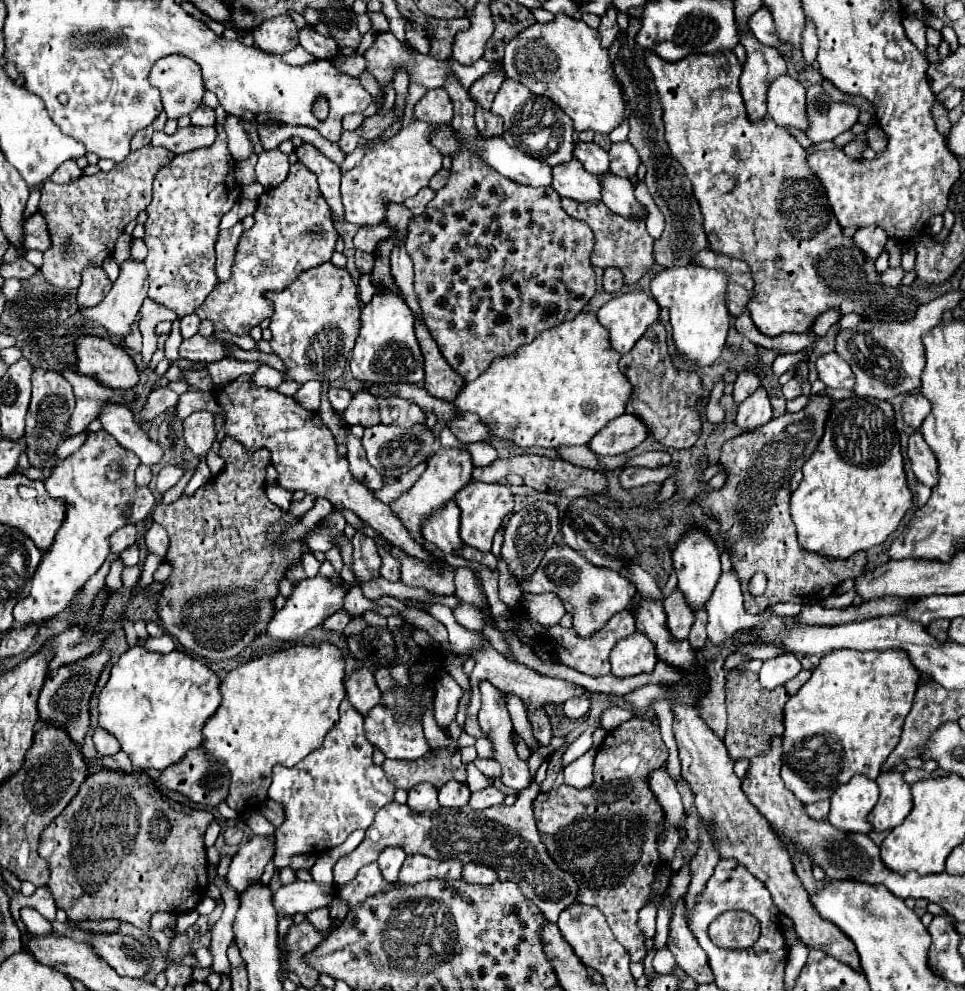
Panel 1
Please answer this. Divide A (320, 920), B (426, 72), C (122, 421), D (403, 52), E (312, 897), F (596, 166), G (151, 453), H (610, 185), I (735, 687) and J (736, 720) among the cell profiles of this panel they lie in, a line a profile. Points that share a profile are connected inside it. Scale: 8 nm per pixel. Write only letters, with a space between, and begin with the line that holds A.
A
B D
C G
E
F
H
I J

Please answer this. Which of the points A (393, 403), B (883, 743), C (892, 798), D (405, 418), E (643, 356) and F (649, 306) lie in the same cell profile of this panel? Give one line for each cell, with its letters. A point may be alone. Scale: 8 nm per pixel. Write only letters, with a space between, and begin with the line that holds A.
A D
B
C
E
F

